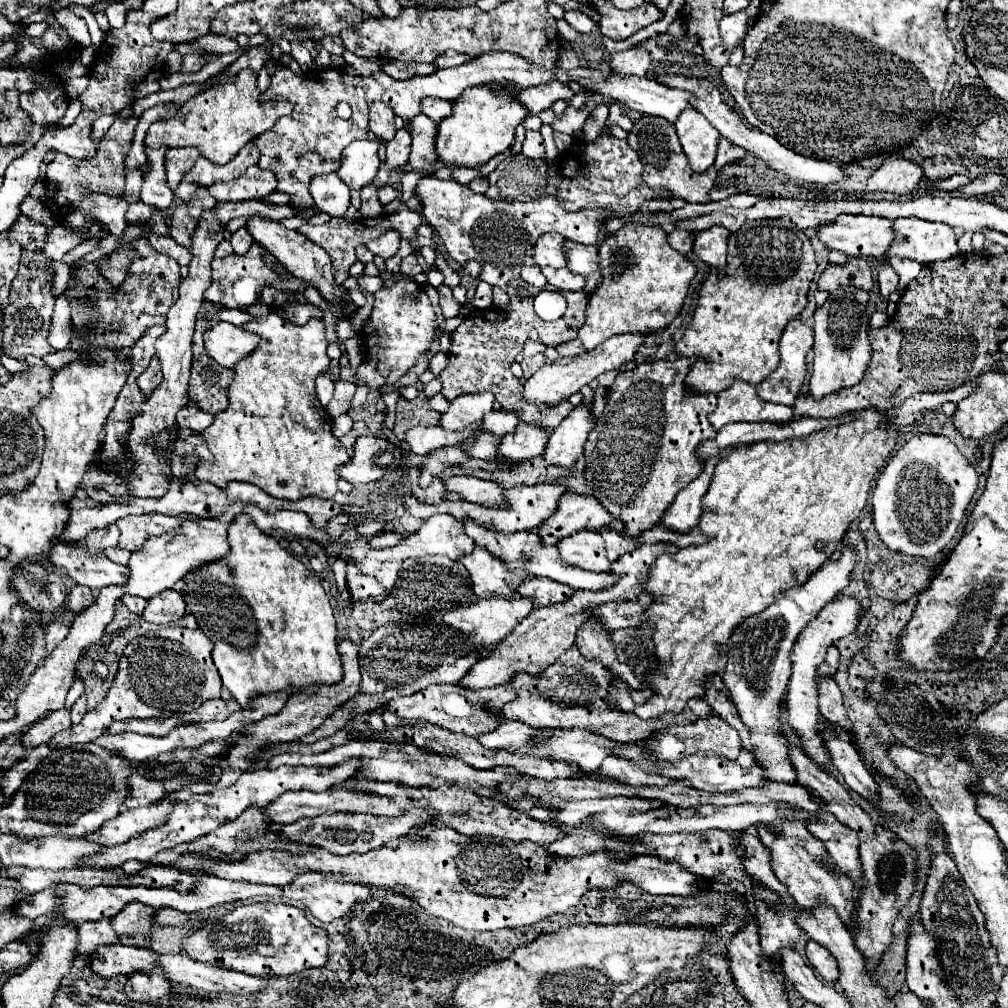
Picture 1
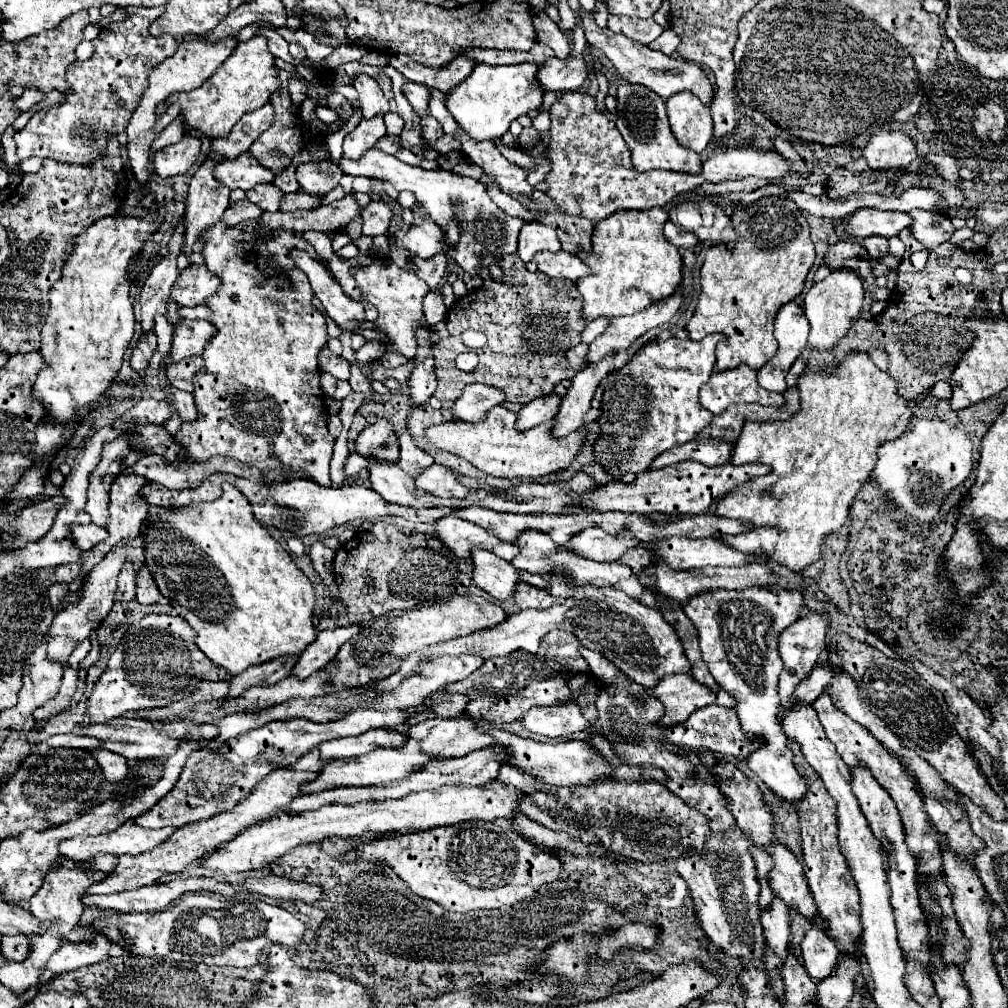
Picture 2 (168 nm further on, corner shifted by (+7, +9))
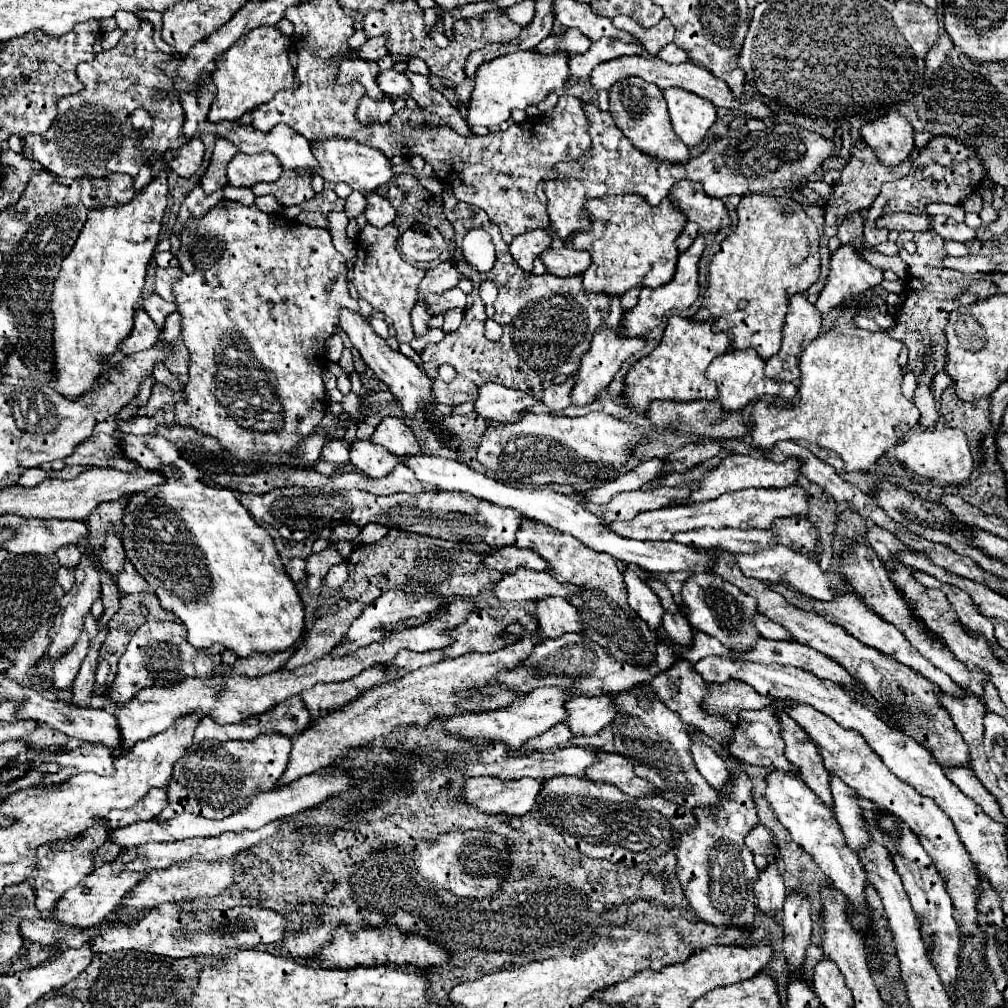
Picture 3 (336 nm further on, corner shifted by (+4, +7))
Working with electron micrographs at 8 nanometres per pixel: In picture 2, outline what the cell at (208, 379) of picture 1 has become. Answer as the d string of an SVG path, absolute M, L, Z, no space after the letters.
M201 355L191 357L191 359L183 359L183 361L179 361L179 363L167 367L167 379L169 379L169 383L171 383L173 387L191 393L193 375L199 373L201 369L203 369L203 359L201 359Z

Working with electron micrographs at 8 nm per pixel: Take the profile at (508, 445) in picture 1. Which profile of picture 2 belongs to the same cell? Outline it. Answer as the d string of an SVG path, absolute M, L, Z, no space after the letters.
M549 393L523 405L523 409L519 411L517 429L529 429L553 419L559 411L559 403L561 403L561 397L557 393Z

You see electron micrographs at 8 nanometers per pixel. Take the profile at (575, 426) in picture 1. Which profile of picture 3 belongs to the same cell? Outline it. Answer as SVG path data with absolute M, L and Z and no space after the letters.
M600 327L600 329L596 331L594 339L592 339L590 351L582 357L582 367L580 367L580 371L576 373L576 385L574 385L574 389L572 389L572 393L570 393L572 403L578 405L578 407L592 403L592 401L596 399L596 395L598 395L606 385L610 385L612 377L620 371L622 363L624 363L630 355L638 353L642 347L644 347L644 339L642 339L642 337L640 337L640 339L620 339L620 337L616 335L616 331L608 331L606 327Z

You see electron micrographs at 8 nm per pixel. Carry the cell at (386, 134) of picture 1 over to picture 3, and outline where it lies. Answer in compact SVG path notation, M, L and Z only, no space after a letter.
M364 59L342 61L338 75L334 77L334 83L338 83L338 85L360 83L372 101L382 101L382 97L386 97L386 93L382 93L382 89L378 89L378 83L374 81L374 77L378 77L378 73L380 73L380 69L374 61L364 61Z

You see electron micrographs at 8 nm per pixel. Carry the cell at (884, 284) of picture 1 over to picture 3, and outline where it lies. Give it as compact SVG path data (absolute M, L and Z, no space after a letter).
M934 137L922 153L916 155L912 161L912 169L908 177L902 177L900 181L892 181L882 185L882 193L876 197L874 205L868 211L868 221L864 223L864 239L868 246L875 247L888 240L889 231L875 227L875 221L884 213L894 211L906 211L920 215L924 213L924 207L930 203L950 203L960 205L966 201L966 197L976 191L984 177L984 165L976 157L976 151L966 147L964 143L952 139L952 137Z

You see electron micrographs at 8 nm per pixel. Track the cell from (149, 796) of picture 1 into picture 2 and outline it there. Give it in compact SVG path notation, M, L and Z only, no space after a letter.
M93 747L89 749L91 755L95 757L95 761L99 763L103 775L107 777L107 781L115 781L115 779L123 779L123 775L127 775L127 759L117 755L117 753L111 753L103 747Z

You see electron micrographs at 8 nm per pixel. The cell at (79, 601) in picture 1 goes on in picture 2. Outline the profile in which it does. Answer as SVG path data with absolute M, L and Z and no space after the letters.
M67 563L67 565L59 565L55 569L57 581L59 583L71 583L71 579L75 579L75 575L79 575L79 563Z

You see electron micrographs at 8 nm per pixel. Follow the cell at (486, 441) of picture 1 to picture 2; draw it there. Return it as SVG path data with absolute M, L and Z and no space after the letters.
M495 407L489 411L487 419L481 423L457 421L457 423L441 423L441 425L429 427L427 439L439 449L445 449L449 453L455 453L467 459L479 471L485 471L487 475L505 477L505 479L523 479L523 477L539 479L543 475L569 469L569 465L579 455L589 435L587 427L579 427L567 437L555 437L553 419L549 423L543 423L525 431L517 431L515 423L517 423L517 413L511 413L505 407Z

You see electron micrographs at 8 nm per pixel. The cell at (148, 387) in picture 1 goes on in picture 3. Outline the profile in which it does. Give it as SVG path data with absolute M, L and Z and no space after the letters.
M140 309L134 317L134 329L132 329L130 337L126 339L126 343L120 349L122 349L124 355L132 357L138 351L152 349L158 343L158 335L160 335L160 331L154 325L154 321L148 317L146 311Z

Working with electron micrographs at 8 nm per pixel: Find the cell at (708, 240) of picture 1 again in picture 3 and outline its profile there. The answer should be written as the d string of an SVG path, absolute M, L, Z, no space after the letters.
M680 181L670 191L670 201L678 207L688 221L694 221L704 233L730 227L730 217L720 199L704 195L702 187L692 181Z

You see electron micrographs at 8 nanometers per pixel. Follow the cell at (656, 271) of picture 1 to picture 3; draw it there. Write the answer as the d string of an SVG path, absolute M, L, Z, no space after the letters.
M604 195L600 199L590 199L586 211L592 217L590 231L572 237L574 249L592 255L592 265L582 275L586 291L612 297L624 295L632 287L654 289L672 281L680 255L674 241L686 225L686 217L682 217L670 201L650 207L638 195Z

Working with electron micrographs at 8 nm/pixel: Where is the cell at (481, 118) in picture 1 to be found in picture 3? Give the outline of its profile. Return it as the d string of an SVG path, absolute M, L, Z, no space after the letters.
M518 51L512 55L496 57L488 63L482 63L474 77L476 85L470 97L470 105L466 109L466 121L470 125L496 129L512 117L512 109L524 111L528 105L538 105L538 101L544 101L548 93L560 91L568 77L570 77L570 71L568 71L566 53L542 55L534 51Z

